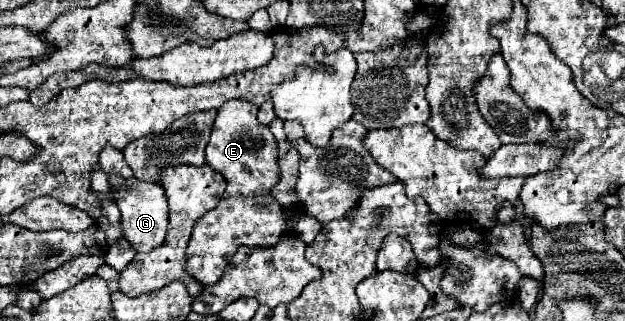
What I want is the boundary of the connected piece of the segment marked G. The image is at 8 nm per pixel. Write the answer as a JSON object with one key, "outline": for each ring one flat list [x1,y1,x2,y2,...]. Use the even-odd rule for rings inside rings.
{"outline":[[116,174,108,176,108,182,112,186,112,192,116,196,116,206,120,208,120,224,122,234,136,246,136,252,150,252,156,246,160,246,166,238,166,226,168,226,168,204,164,198,164,190,160,190,160,184,154,182,140,182,136,178,122,178]]}

